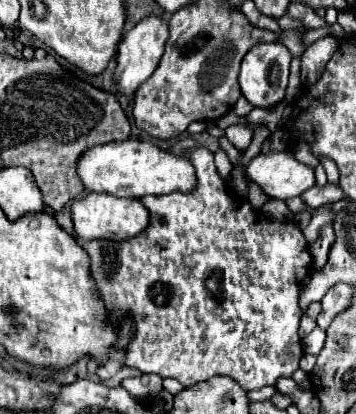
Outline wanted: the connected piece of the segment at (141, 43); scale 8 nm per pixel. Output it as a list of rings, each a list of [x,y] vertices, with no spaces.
[[[149,16],[149,18],[141,20],[133,30],[129,30],[123,36],[123,40],[119,42],[119,48],[117,48],[117,68],[113,74],[113,82],[119,86],[121,94],[125,94],[127,98],[133,98],[137,88],[155,72],[155,68],[159,66],[159,60],[163,56],[167,38],[169,38],[167,22],[163,22],[157,16]]]

